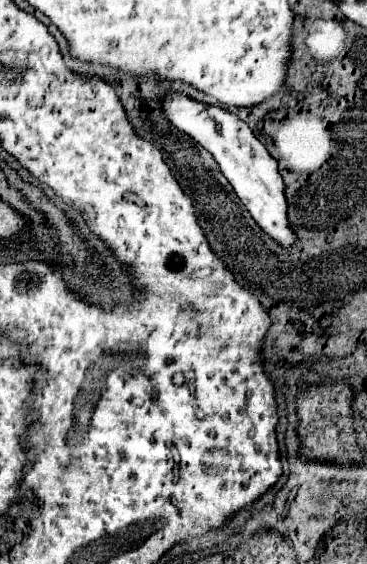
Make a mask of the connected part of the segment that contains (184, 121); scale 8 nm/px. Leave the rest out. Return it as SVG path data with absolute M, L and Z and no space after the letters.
M184 94L166 96L162 100L162 112L178 130L192 136L214 156L214 160L220 164L222 174L226 176L254 222L282 248L294 248L298 238L288 222L288 202L284 196L284 182L278 172L278 164L268 154L266 146L252 134L248 124L222 108L194 102Z

